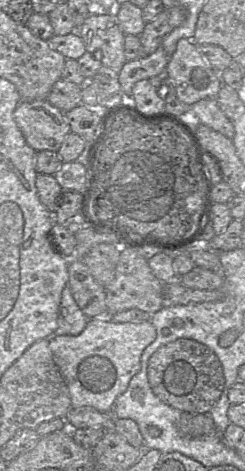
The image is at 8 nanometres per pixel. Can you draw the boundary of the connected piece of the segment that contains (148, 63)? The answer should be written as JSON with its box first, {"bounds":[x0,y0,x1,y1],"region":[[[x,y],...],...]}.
{"bounds":[119,46,169,101],"region":[[[162,46],[153,53],[136,60],[126,61],[119,71],[119,82],[126,101],[132,101],[131,92],[134,84],[140,80],[154,76],[163,76],[169,56]]]}

